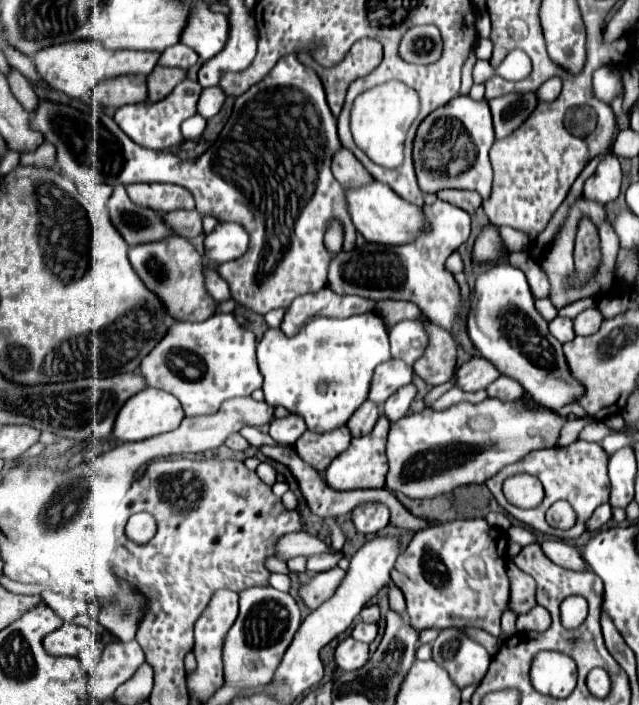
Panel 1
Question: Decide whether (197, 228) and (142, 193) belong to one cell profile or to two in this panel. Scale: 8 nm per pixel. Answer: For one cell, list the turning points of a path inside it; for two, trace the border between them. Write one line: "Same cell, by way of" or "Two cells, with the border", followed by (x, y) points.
Two cells, with the border (164, 213), (169, 213), (173, 210), (180, 209), (196, 209)

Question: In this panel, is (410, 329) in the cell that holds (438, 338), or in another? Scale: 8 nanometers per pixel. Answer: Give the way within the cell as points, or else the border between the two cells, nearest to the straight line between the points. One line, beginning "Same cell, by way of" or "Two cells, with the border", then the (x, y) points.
Two cells, with the border (413, 365), (427, 350), (429, 335), (426, 325), (431, 322)

